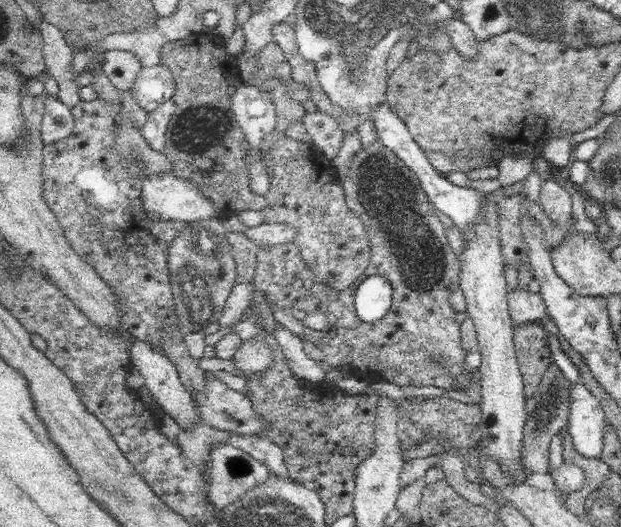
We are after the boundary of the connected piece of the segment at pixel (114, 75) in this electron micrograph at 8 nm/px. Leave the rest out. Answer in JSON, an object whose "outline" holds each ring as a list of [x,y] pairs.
{"outline":[[[112,49],[103,53],[101,77],[109,79],[118,90],[130,90],[142,65],[139,58],[125,49]]]}

